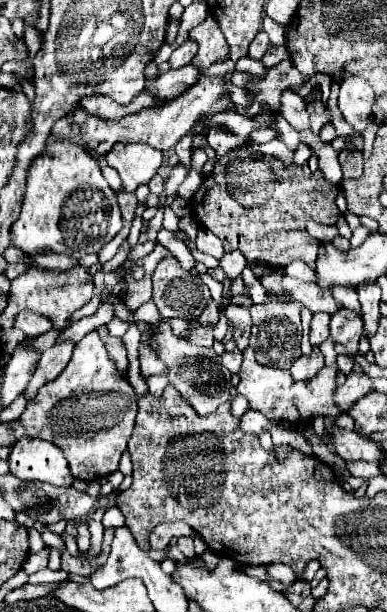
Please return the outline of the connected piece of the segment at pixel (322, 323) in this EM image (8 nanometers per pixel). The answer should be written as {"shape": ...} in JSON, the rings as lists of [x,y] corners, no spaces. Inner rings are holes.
{"shape":[[[315,313],[311,321],[311,345],[317,347],[329,337],[329,313]]]}

